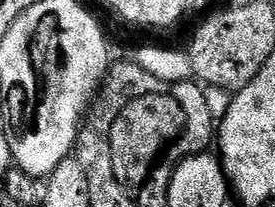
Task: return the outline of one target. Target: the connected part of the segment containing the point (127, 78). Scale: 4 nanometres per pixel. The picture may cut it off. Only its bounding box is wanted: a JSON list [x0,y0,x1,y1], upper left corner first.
[73,62,171,182]

